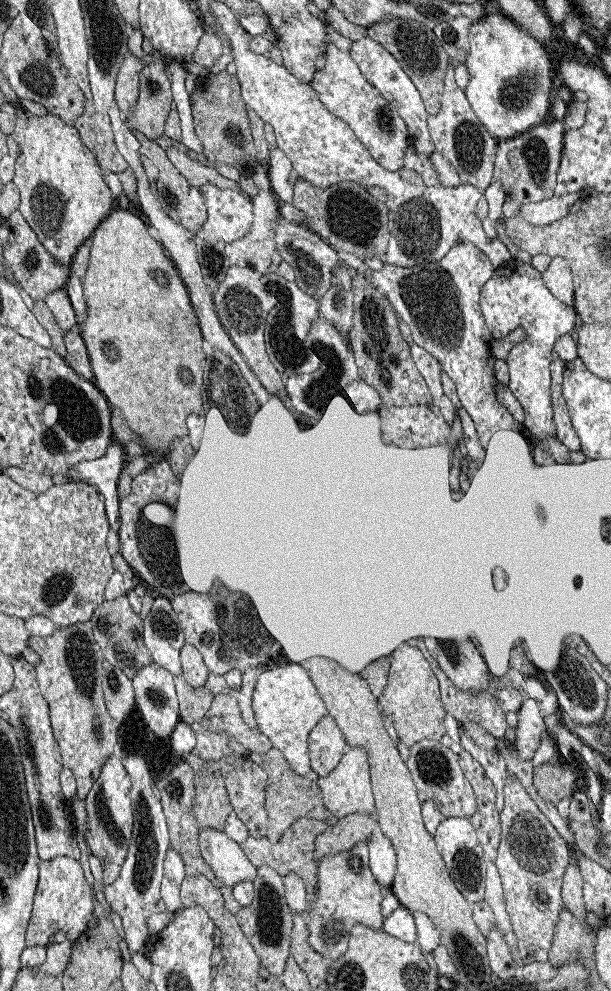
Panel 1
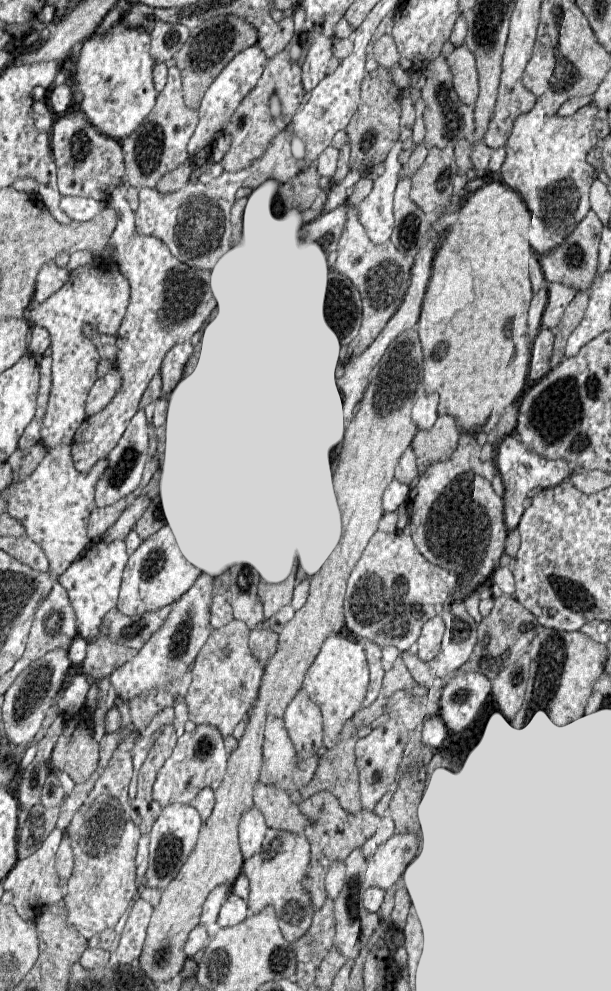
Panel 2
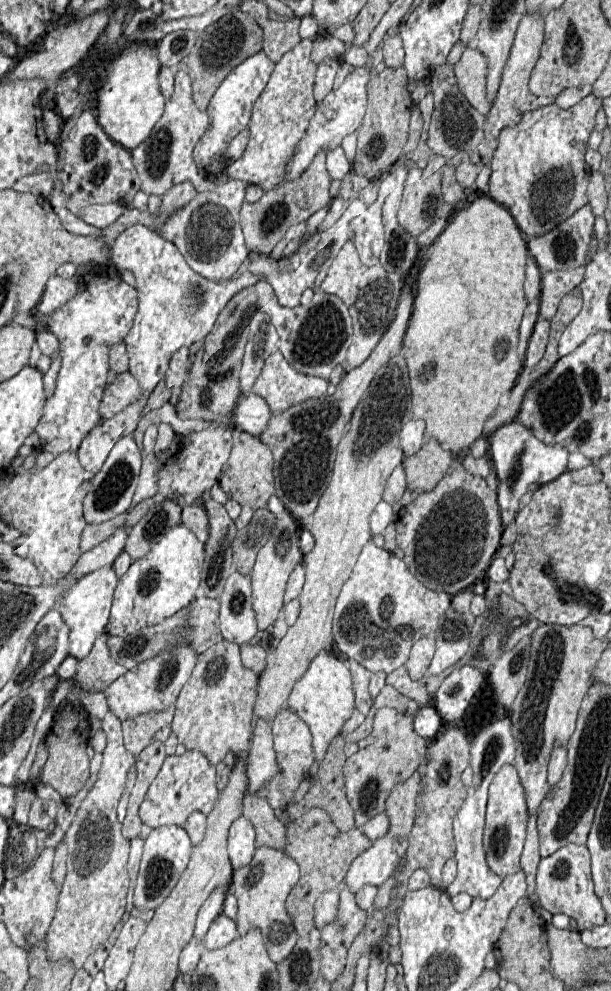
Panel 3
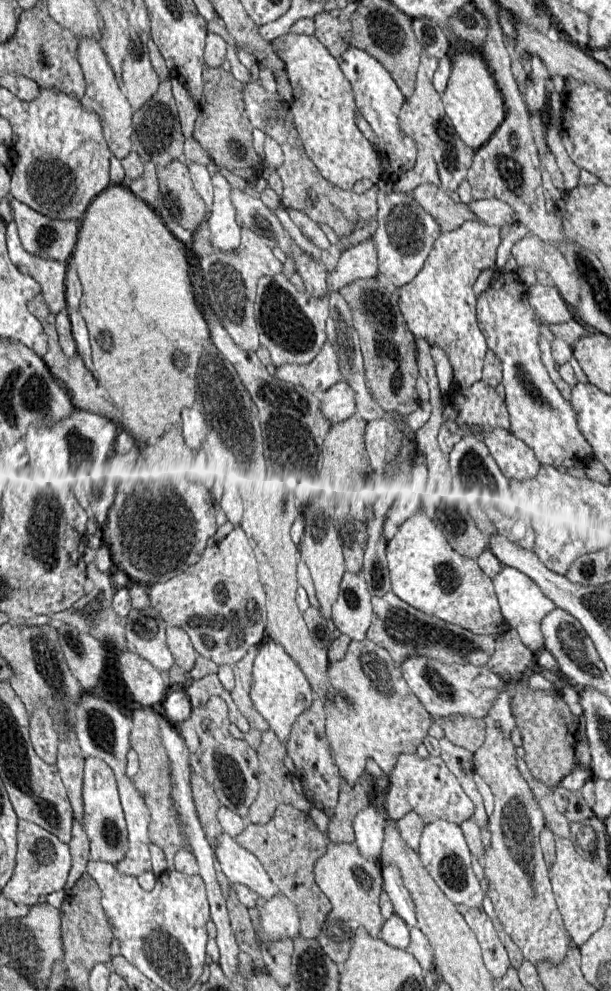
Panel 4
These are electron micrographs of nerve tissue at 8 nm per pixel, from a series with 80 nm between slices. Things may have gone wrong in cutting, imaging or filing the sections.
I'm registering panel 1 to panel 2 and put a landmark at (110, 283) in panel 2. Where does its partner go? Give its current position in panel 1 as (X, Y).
(496, 288)

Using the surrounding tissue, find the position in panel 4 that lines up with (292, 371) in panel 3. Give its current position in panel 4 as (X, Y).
(314, 355)

